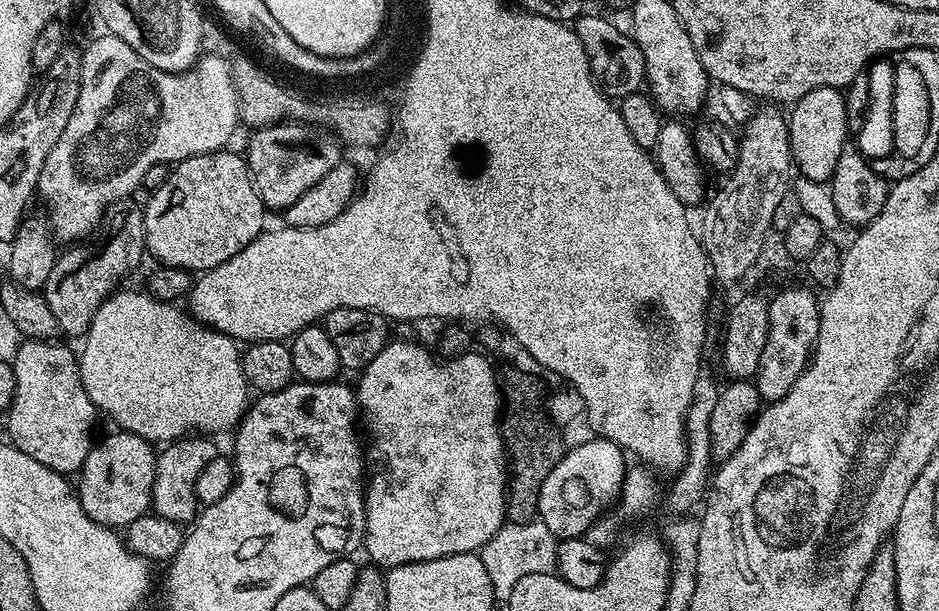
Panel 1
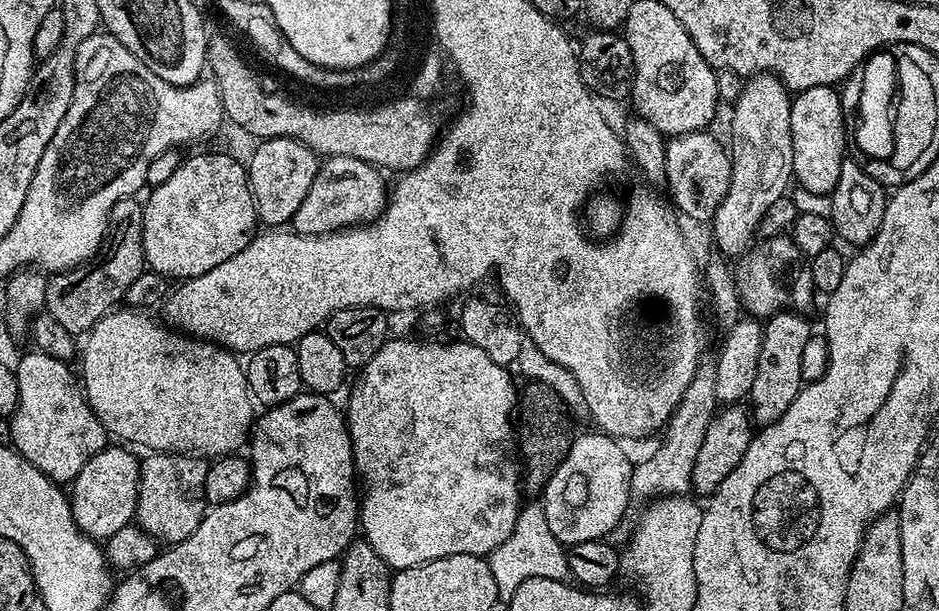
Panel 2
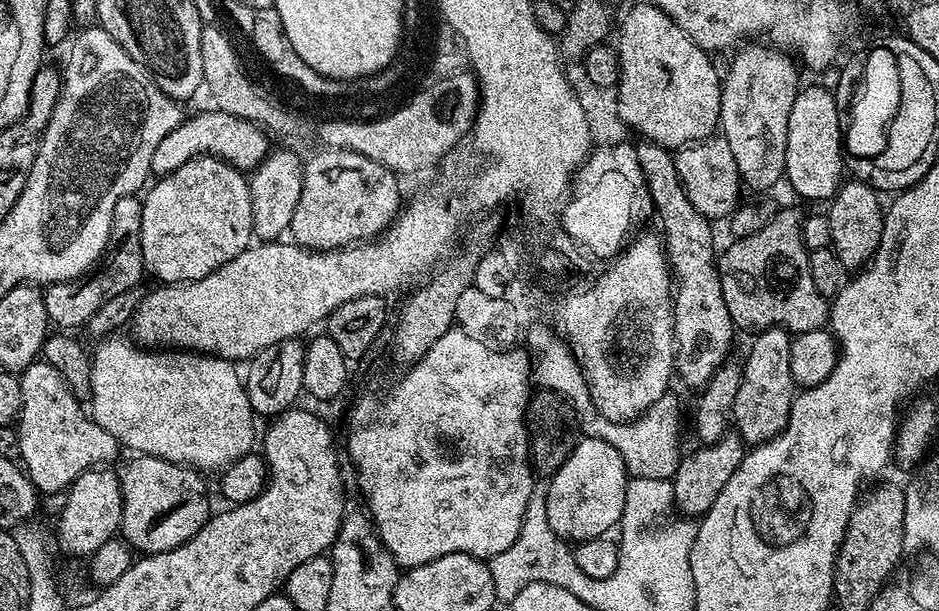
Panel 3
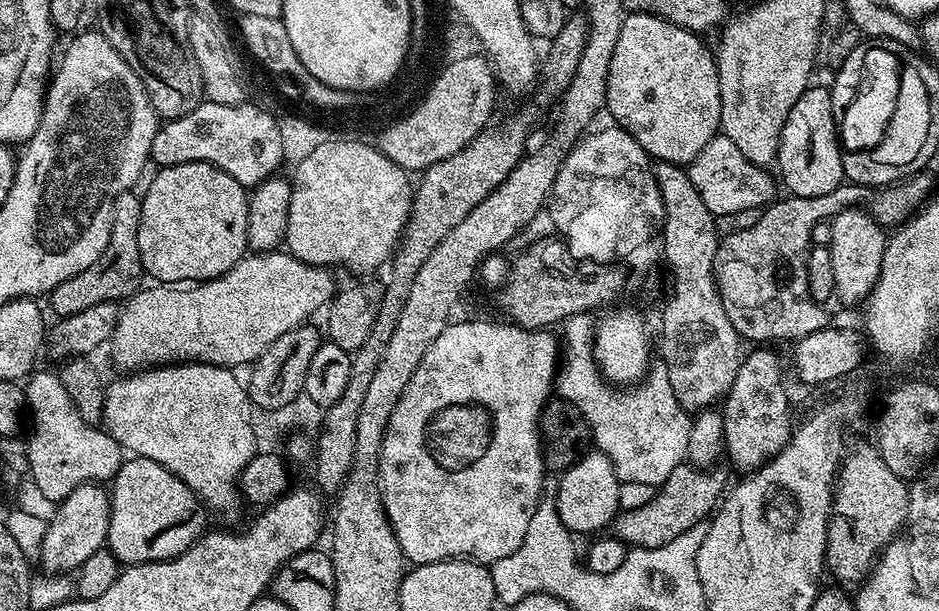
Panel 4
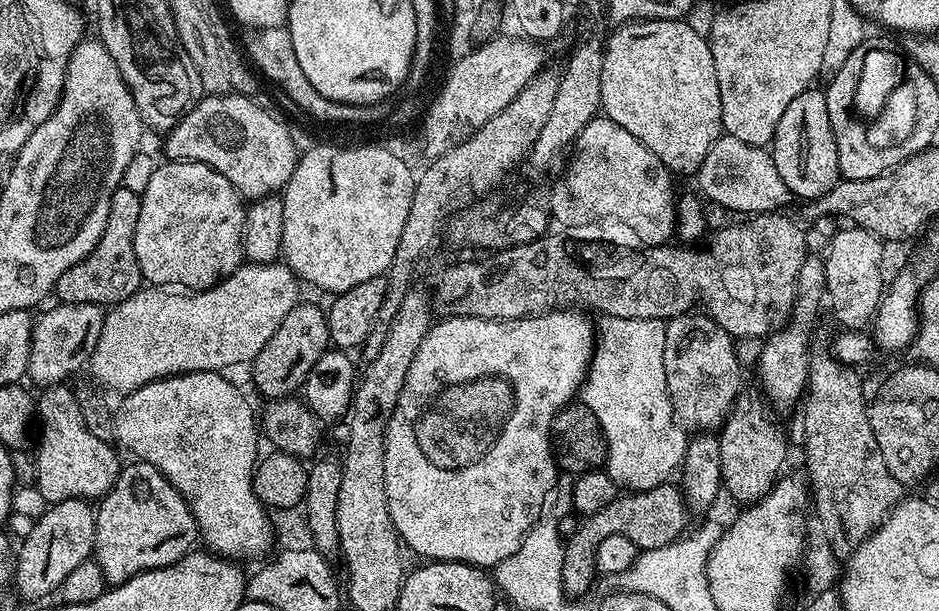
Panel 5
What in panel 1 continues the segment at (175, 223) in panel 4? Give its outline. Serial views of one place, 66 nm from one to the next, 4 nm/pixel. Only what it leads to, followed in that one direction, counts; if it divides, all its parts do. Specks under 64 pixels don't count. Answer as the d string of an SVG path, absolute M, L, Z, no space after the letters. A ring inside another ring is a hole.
M221 150L219 152L203 152L200 156L191 156L185 160L179 161L165 175L164 181L158 187L151 189L152 196L143 205L144 225L146 226L146 248L156 260L161 260L164 268L186 268L193 274L207 272L209 268L214 266L222 266L222 262L226 262L230 258L234 258L234 254L238 254L242 250L246 250L246 246L250 246L250 242L254 242L254 238L258 238L265 231L264 215L266 209L260 200L256 187L252 185L252 176L248 173L248 162L243 155L240 156L236 152L228 152L229 150Z

